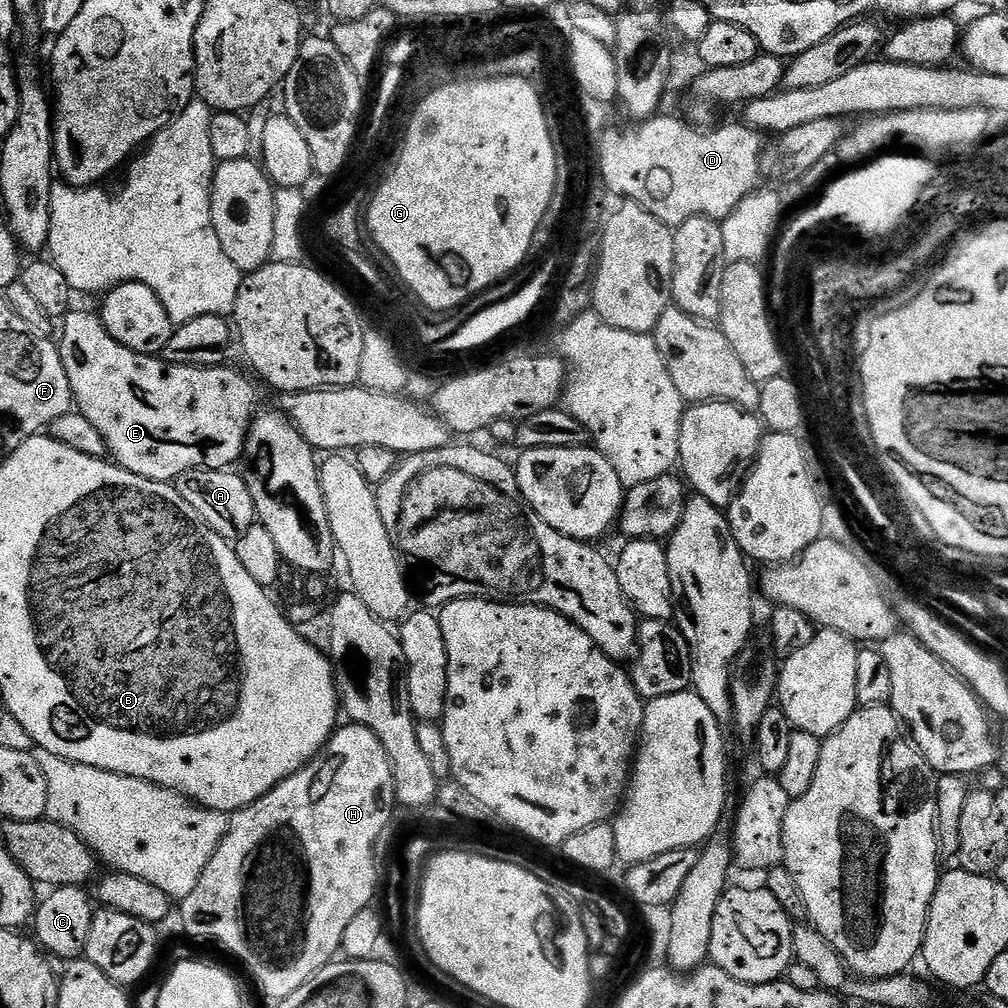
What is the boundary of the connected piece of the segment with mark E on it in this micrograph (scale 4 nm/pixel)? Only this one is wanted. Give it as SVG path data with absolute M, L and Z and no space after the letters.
M69 311L68 315L63 317L62 323L58 328L60 340L58 347L62 366L66 370L66 378L70 380L70 390L74 401L75 411L80 412L86 417L87 421L98 430L98 434L106 442L111 459L125 468L128 472L138 474L147 480L162 480L165 482L175 481L176 477L184 472L190 472L194 468L215 468L217 470L228 470L233 467L232 464L238 461L244 454L244 440L248 437L248 427L252 424L252 418L258 411L256 405L256 388L240 372L235 372L229 366L217 366L214 368L195 368L194 366L182 366L181 364L166 364L159 355L143 356L137 352L131 352L126 346L122 346L106 330L106 326L101 322L99 315L92 312Z

